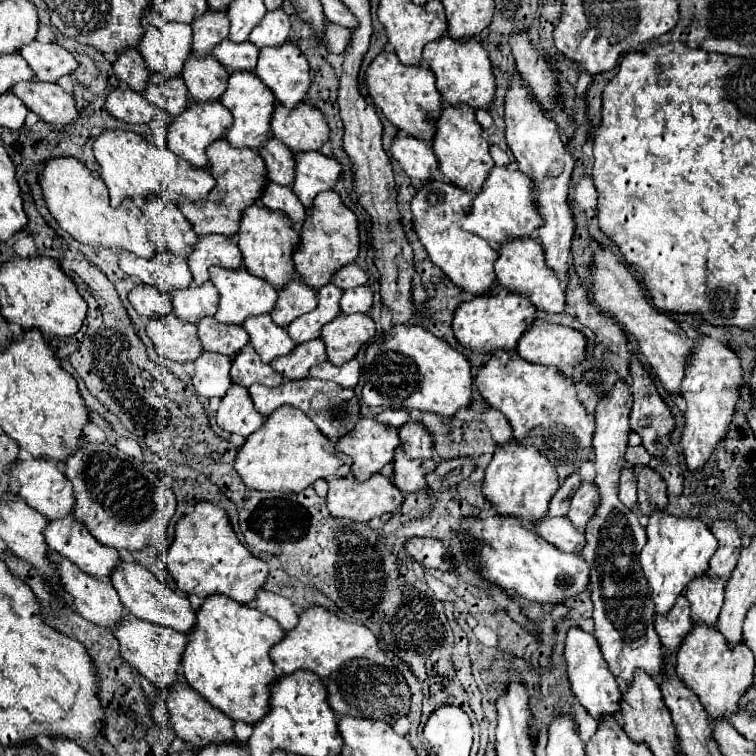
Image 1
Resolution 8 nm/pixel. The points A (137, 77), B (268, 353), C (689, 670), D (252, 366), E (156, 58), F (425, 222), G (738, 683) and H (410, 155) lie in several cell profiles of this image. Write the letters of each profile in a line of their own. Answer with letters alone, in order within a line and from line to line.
A
B
C G
D
E
F
H

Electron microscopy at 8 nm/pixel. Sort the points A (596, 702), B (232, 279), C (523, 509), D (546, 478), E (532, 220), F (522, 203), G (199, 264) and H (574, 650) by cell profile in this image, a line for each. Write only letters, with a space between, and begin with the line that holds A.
A H
B
C D
E F
G

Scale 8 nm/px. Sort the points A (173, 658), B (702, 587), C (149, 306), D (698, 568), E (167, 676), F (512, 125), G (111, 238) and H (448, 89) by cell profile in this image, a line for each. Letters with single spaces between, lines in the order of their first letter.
A E
B
C
D
F
G
H

